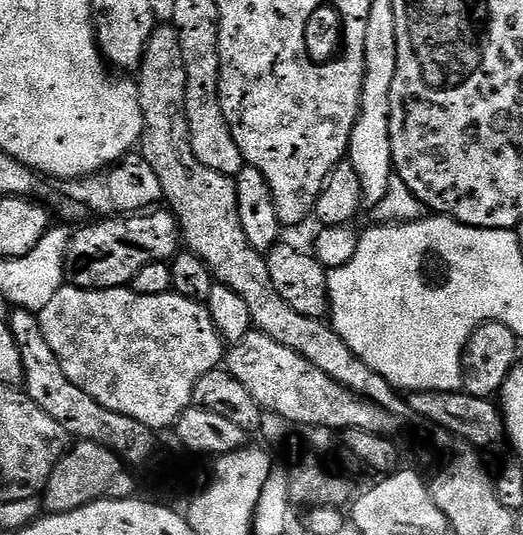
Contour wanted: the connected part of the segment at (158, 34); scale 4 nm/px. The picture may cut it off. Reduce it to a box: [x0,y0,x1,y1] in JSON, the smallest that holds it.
[136,26,408,416]

